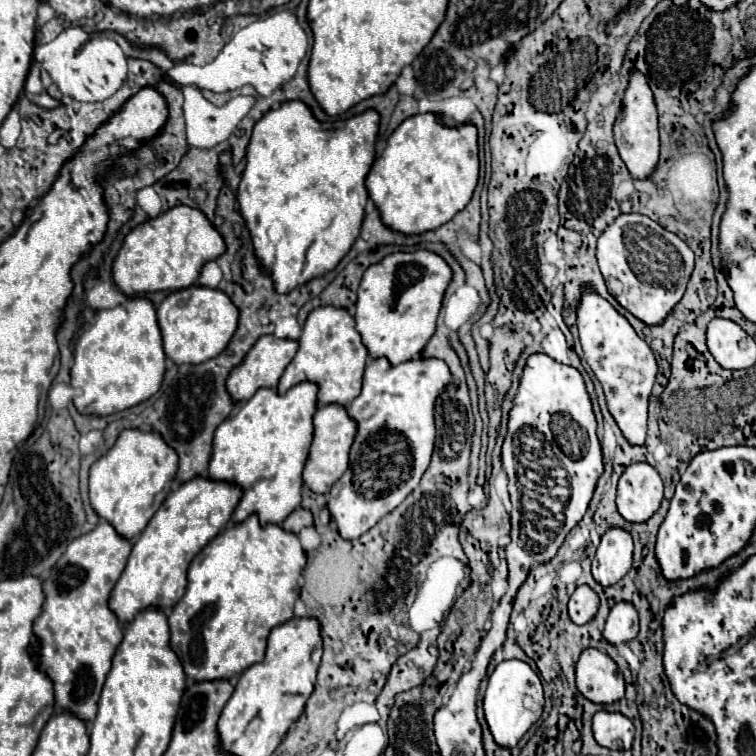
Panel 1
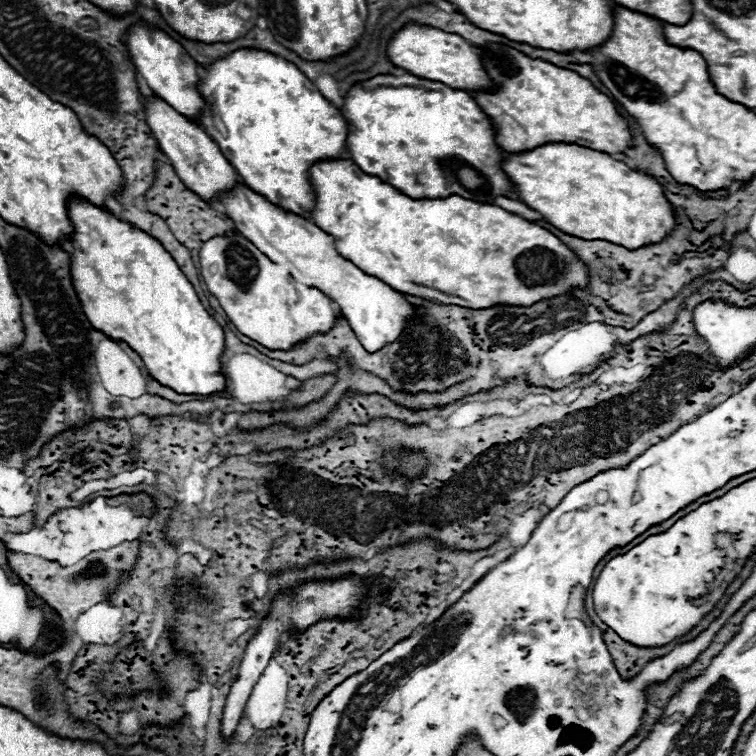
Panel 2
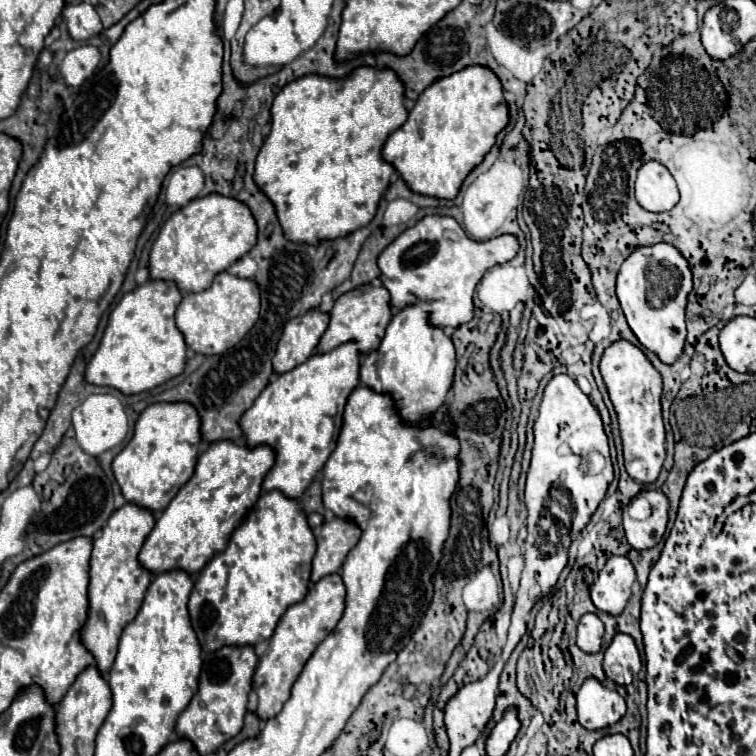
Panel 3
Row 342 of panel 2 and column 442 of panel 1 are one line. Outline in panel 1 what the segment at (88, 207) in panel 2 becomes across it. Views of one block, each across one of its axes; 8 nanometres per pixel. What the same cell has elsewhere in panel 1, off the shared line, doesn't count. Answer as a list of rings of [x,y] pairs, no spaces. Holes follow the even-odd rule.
[[[416,114],[404,120],[388,138],[382,156],[372,164],[372,170],[366,176],[366,190],[376,204],[382,222],[390,230],[414,236],[440,228],[456,212],[464,210],[476,182],[476,128],[472,124],[444,128],[434,114]]]

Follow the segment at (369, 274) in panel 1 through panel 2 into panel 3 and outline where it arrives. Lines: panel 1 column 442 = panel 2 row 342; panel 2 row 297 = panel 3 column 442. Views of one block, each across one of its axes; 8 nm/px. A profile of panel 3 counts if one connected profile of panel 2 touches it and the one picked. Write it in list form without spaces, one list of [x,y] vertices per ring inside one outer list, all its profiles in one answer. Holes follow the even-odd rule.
[[[424,216],[416,226],[404,230],[378,258],[382,284],[390,292],[396,308],[416,304],[420,300],[436,302],[430,324],[460,326],[474,318],[474,290],[484,272],[496,264],[504,264],[516,256],[520,242],[514,234],[502,234],[488,242],[476,242],[466,236],[452,216]]]

